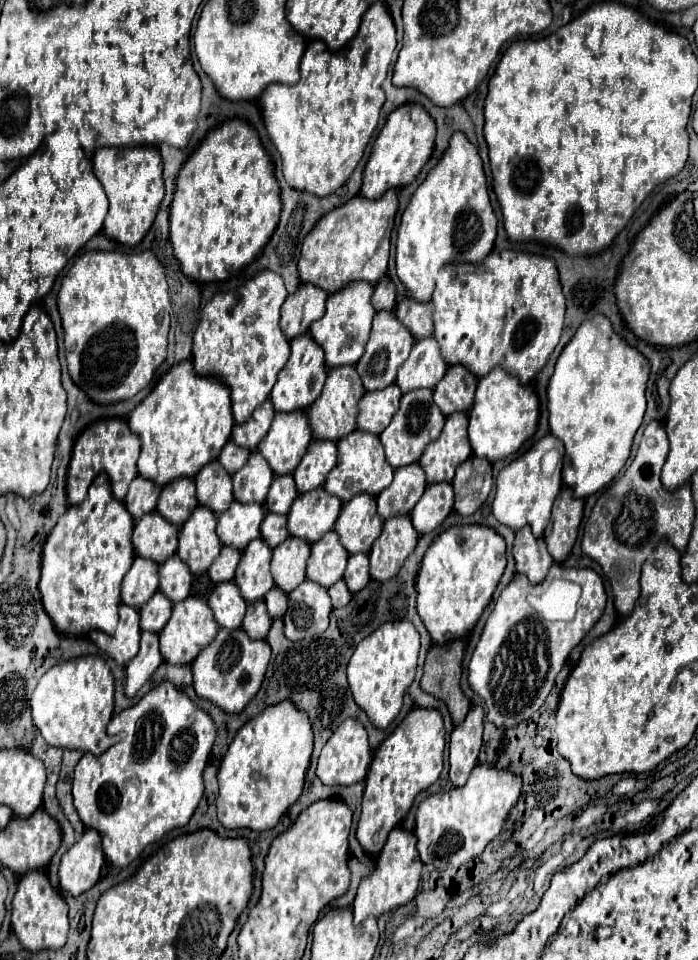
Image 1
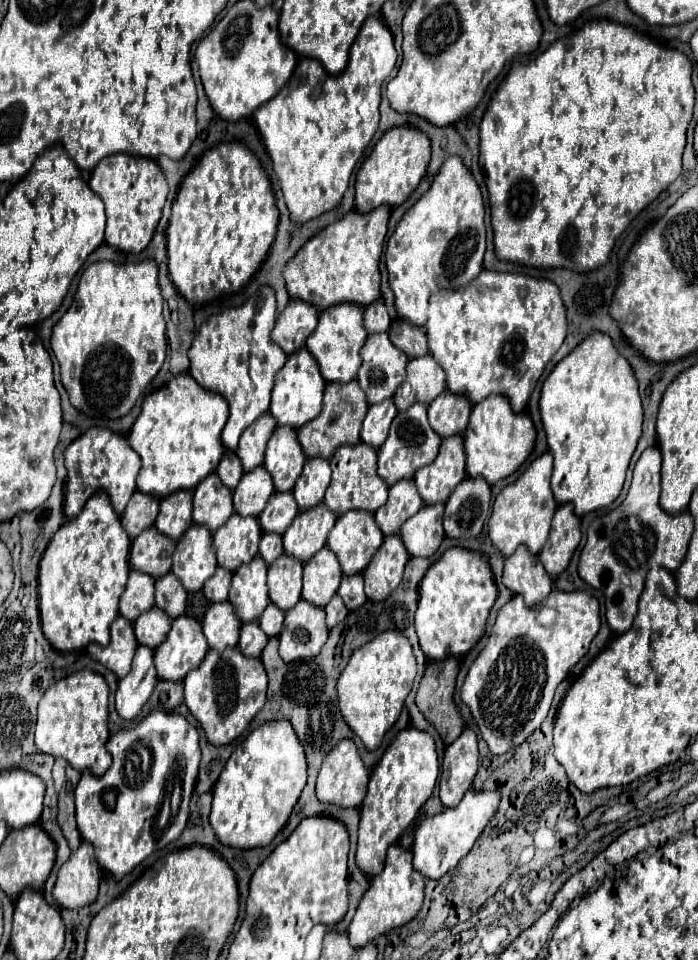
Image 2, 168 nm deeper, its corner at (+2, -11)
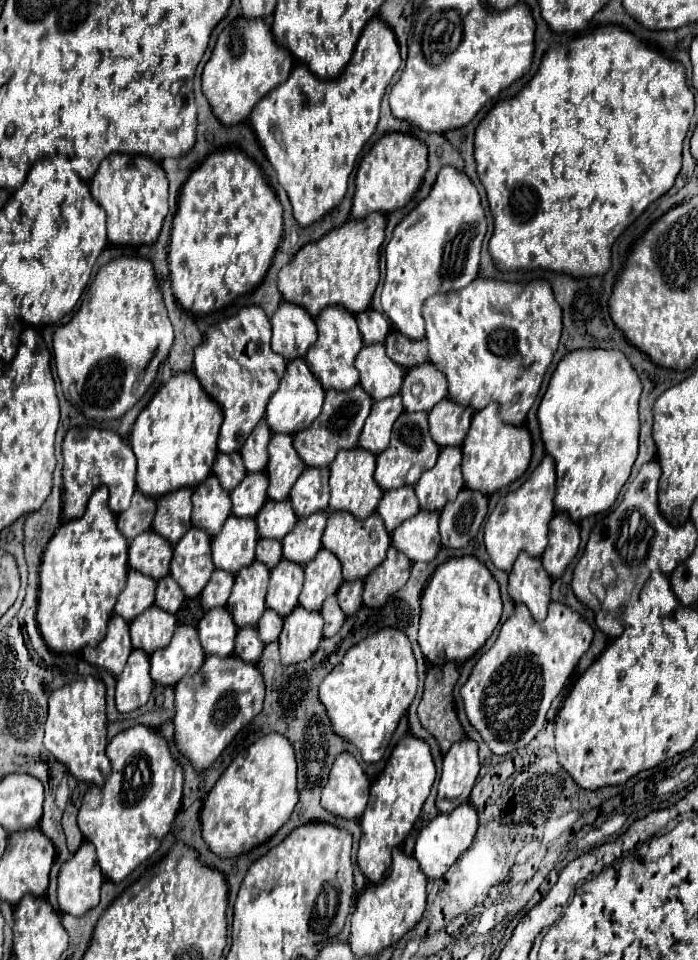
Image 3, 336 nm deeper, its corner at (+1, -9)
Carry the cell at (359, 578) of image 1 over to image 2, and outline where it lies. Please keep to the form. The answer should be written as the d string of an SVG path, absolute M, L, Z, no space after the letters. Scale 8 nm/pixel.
M360 573L356 575L350 575L350 577L342 577L342 583L340 583L340 589L338 589L338 595L344 599L346 607L350 611L358 609L360 605L366 603L366 595L364 595L364 579Z

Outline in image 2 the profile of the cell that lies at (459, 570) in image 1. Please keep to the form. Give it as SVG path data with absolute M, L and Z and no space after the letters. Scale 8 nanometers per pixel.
M464 547L448 549L420 581L420 601L416 611L416 633L428 659L442 661L450 655L468 653L482 637L488 613L498 597L492 567L484 553Z

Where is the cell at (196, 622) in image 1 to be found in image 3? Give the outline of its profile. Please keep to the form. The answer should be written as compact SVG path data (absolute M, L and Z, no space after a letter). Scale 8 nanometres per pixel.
M179 625L171 645L155 651L151 657L151 677L159 685L175 685L181 677L197 673L205 661L195 627Z

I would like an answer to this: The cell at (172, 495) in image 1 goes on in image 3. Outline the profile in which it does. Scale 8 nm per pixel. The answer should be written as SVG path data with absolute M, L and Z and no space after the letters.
M179 489L157 499L157 513L153 519L153 529L171 545L175 545L187 529L191 529L191 489Z

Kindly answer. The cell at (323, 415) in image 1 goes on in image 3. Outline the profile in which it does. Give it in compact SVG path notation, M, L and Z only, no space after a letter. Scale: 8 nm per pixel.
M361 385L349 391L327 391L327 401L323 401L323 413L311 423L311 427L293 435L293 447L307 467L329 467L337 451L357 447L361 427L369 415L373 401L361 389Z

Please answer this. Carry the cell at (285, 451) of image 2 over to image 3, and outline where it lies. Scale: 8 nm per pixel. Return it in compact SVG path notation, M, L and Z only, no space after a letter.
M275 433L269 441L269 463L267 463L269 499L273 501L287 499L291 487L295 485L303 469L305 469L305 463L299 459L297 451L293 449L291 435Z

